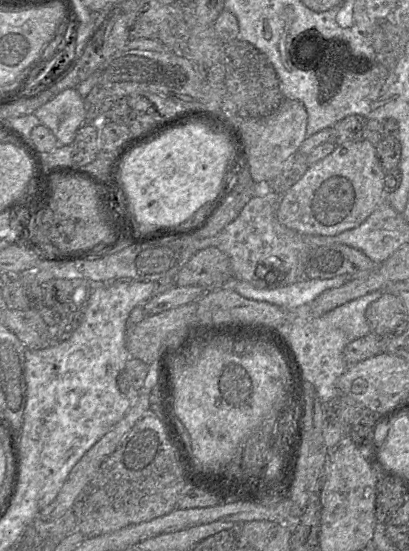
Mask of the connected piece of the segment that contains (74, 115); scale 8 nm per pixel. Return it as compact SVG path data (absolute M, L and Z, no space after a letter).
M65 89L33 114L57 138L61 145L71 145L77 130L85 123L84 99L75 89Z

